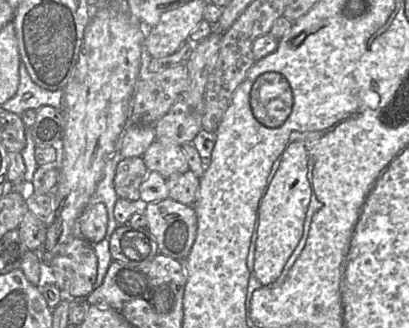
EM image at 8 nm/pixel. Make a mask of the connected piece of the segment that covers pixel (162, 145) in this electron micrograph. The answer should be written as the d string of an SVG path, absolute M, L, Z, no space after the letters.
M155 140L142 156L150 172L158 172L166 180L190 170L181 145L173 141Z

